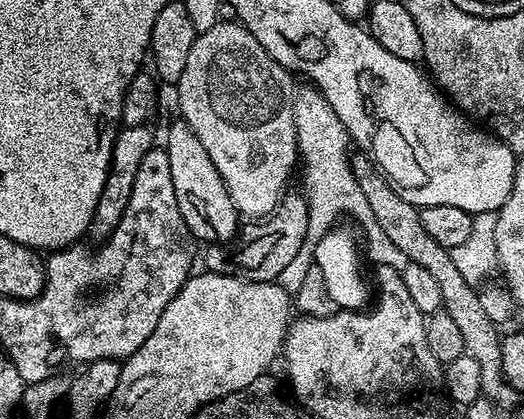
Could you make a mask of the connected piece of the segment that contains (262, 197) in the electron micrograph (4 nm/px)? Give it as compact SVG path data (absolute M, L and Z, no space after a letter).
M216 21L213 27L208 27L205 31L203 28L197 34L194 45L190 45L190 54L186 57L186 69L182 69L180 82L174 87L176 99L180 102L179 118L186 125L190 125L194 137L198 137L198 141L202 141L202 146L206 148L206 153L210 153L210 161L214 161L214 169L218 169L218 173L222 173L222 181L230 193L230 201L234 201L236 210L240 212L241 216L252 221L264 218L279 205L289 190L288 182L292 179L292 170L295 167L297 170L298 167L296 126L294 125L294 97L297 84L292 83L292 79L294 80L293 72L278 65L278 61L274 61L274 57L270 57L270 53L266 53L266 49L262 49L262 45L258 45L256 38L239 21Z

